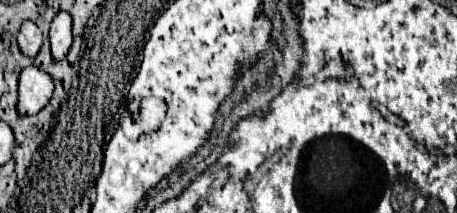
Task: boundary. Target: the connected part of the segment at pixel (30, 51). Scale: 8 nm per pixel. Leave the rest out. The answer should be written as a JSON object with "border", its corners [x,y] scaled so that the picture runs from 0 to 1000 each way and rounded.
{"border":[[[50,103],[37,188],[42,188],[46,244],[63,272],[77,272],[94,216],[94,169],[90,169],[90,141],[81,131],[77,103]]]}

